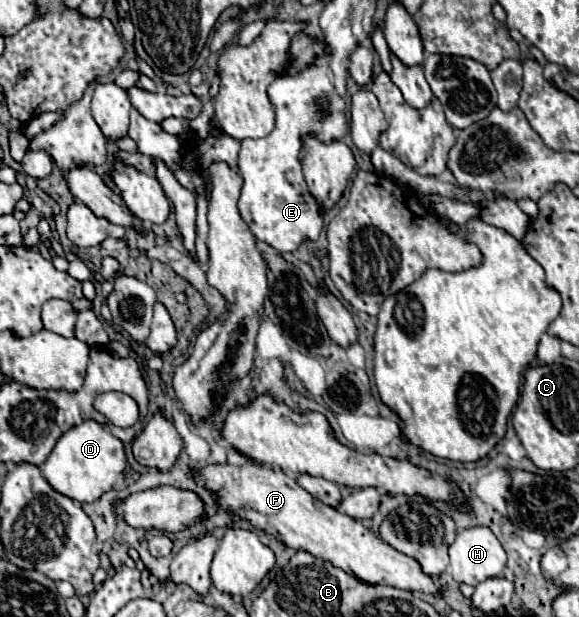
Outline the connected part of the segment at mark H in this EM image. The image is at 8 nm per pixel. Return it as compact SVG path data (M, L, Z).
M470 527L470 529L458 529L456 541L448 549L450 553L450 565L448 571L454 577L456 583L466 583L476 587L478 583L492 579L492 577L504 577L506 569L506 553L500 545L500 541L494 537L494 533L488 527Z

